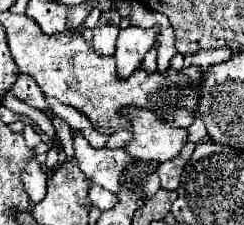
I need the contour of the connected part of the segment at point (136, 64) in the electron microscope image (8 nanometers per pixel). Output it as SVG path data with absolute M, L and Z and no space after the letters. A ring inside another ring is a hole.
M130 26L120 32L118 44L116 44L116 54L114 54L120 78L132 76L132 72L142 66L142 60L144 60L146 52L154 46L156 36L158 36L158 28Z

